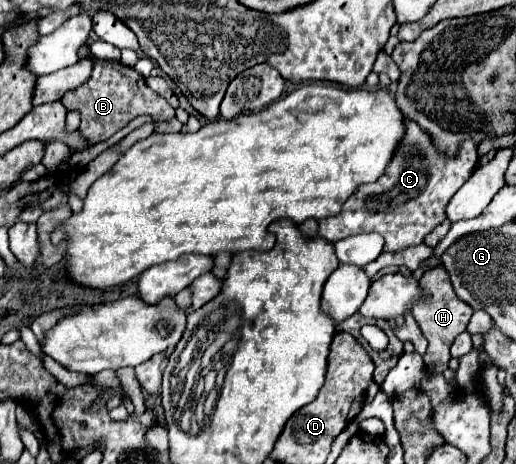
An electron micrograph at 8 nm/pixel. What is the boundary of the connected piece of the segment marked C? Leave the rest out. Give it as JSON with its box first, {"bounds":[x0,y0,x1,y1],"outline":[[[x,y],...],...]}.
{"bounds":[319,120,480,252],"outline":[[[406,120],[406,136],[386,172],[374,184],[364,184],[358,188],[358,192],[346,200],[338,216],[322,218],[319,221],[319,235],[329,242],[336,242],[362,232],[378,232],[386,240],[386,252],[402,252],[418,246],[424,242],[426,234],[446,220],[446,206],[450,198],[474,172],[478,160],[480,156],[474,144],[462,144],[462,152],[458,152],[456,160],[446,160],[442,154],[434,152],[430,136],[426,136],[426,132],[422,132],[414,120]]]}

